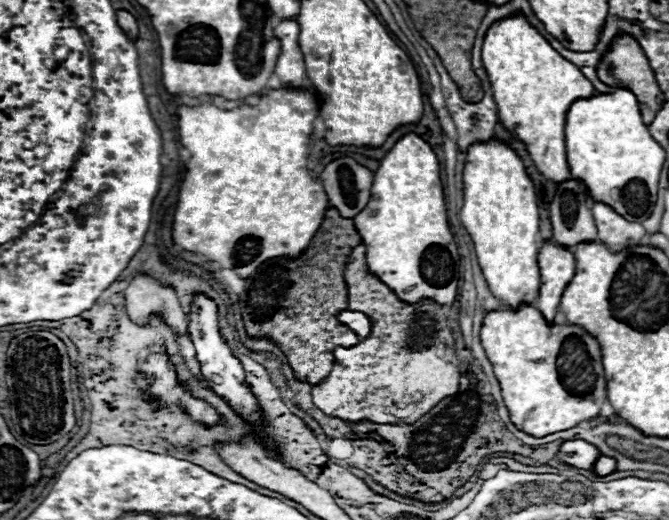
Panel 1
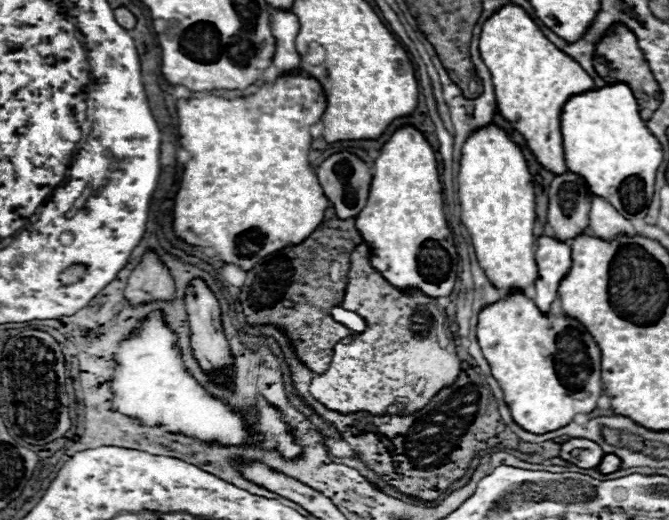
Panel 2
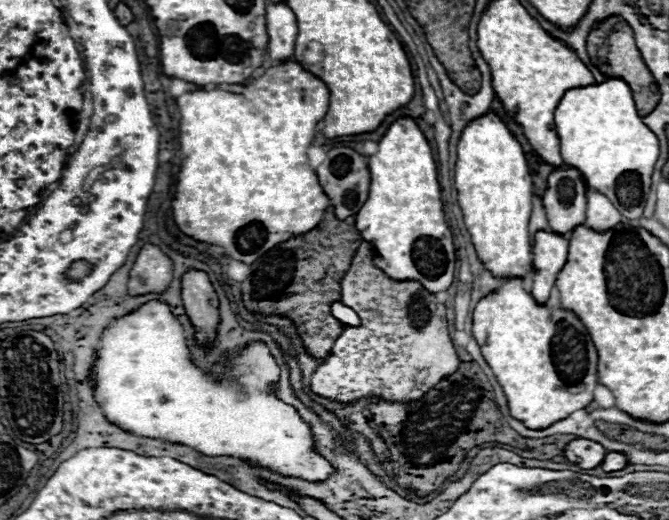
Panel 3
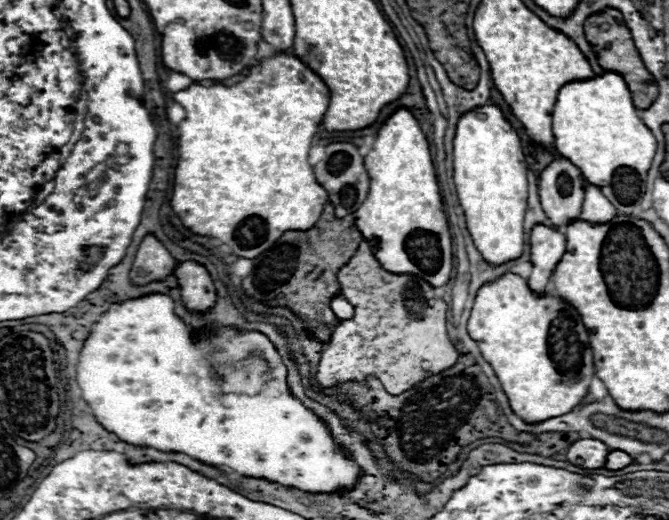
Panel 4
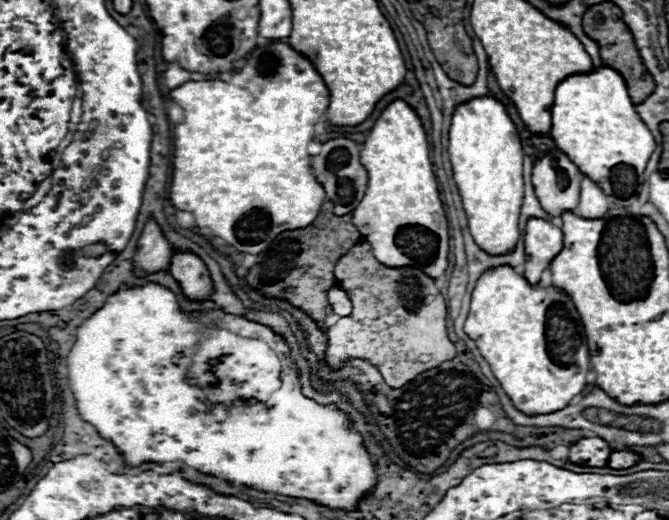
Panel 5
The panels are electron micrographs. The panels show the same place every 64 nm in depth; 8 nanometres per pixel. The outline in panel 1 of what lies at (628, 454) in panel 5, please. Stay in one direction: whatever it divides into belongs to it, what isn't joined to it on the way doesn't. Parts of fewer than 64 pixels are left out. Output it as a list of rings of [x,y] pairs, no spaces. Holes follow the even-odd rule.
[[[600,456],[594,464],[594,472],[598,476],[606,476],[606,474],[612,474],[616,470],[616,460],[610,458],[610,456]]]

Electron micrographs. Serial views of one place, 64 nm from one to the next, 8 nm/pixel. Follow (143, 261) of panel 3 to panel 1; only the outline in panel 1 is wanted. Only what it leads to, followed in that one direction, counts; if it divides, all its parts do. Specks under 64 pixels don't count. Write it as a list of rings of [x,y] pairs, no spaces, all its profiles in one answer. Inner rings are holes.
[[[136,274],[136,276],[132,278],[132,282],[130,282],[130,286],[126,288],[124,298],[126,298],[126,310],[128,310],[130,318],[132,318],[134,322],[138,322],[138,324],[142,324],[152,312],[162,312],[162,314],[164,314],[166,322],[168,322],[176,332],[180,332],[180,340],[178,340],[178,344],[180,344],[182,356],[186,358],[190,370],[202,378],[202,374],[200,374],[200,366],[198,366],[198,360],[196,360],[196,352],[194,352],[194,346],[192,346],[192,340],[190,340],[188,332],[186,332],[186,328],[188,328],[188,320],[186,320],[186,314],[182,312],[182,308],[180,308],[180,304],[178,304],[176,292],[174,292],[170,286],[160,284],[156,278],[148,276],[148,274]]]

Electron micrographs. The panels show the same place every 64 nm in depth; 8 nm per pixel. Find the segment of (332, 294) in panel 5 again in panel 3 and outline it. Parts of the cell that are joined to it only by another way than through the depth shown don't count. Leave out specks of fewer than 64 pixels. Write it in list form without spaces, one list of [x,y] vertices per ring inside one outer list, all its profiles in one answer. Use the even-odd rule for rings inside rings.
[[[334,302],[332,304],[332,316],[336,316],[342,324],[348,324],[348,326],[356,326],[360,324],[360,318],[356,316],[356,312],[348,306],[344,306],[342,302]]]

